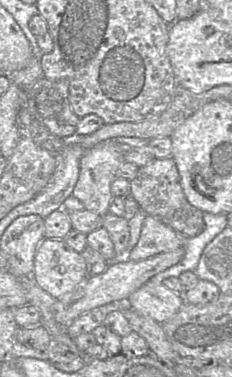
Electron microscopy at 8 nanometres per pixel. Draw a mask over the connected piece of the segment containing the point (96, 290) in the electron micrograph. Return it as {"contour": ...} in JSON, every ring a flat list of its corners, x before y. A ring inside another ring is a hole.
{"contour":[[180,246,172,251,163,252,144,260,116,260,112,262,102,273,87,277,75,290,57,299,55,320,66,329,72,321,86,312,108,304,126,301,130,294,148,282,153,276,177,264,183,258,184,253,184,247]]}

